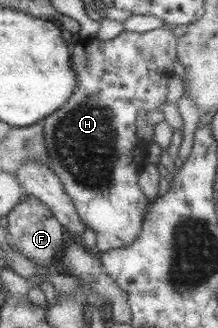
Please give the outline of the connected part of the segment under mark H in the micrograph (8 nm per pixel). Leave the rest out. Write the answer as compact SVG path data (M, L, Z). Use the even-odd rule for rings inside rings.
M163 27L145 33L125 31L110 41L97 37L77 40L72 59L79 86L63 108L44 120L51 167L61 177L69 196L73 198L82 222L95 232L96 251L100 255L134 245L148 216L152 200L143 192L139 174L147 163L149 150L148 143L138 135L137 114L143 109L159 109L167 101L169 77L175 76L173 62L179 58L178 42L173 29Z

